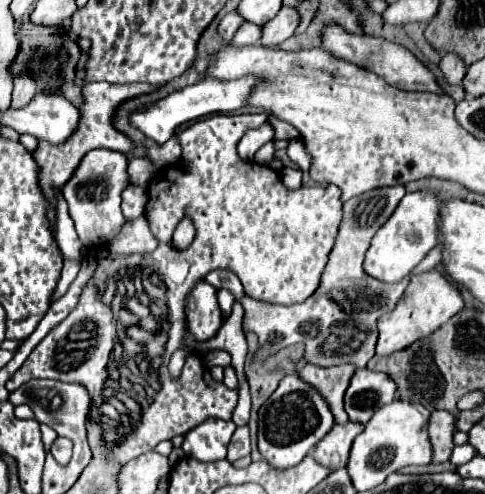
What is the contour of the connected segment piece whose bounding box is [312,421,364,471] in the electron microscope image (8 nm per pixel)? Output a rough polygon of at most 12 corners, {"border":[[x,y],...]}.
{"border":[[334,425],[312,449],[330,471],[346,467],[352,441],[364,425]]}

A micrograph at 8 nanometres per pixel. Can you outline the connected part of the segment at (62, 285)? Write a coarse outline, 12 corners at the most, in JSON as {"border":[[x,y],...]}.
{"border":[[56,193],[56,241],[64,253],[59,299],[77,276],[86,249],[68,203]]}

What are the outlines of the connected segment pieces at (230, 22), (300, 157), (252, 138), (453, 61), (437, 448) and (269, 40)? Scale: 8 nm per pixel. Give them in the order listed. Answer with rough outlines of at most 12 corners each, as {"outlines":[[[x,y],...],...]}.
{"outlines":[[[228,15],[218,25],[218,35],[230,41],[242,25],[240,15]],[[290,139],[286,153],[302,171],[310,167],[310,155],[300,139]],[[268,123],[250,129],[238,143],[238,155],[252,161],[254,153],[274,139]],[[452,53],[444,55],[438,67],[448,85],[458,85],[466,65]],[[434,411],[428,435],[432,463],[448,461],[454,449],[454,417]],[[282,7],[262,25],[262,45],[270,47],[292,37],[296,9]]]}

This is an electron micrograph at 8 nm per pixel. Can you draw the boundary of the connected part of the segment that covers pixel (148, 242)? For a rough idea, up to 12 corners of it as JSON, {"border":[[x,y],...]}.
{"border":[[146,217],[126,221],[108,243],[114,255],[150,253],[158,245]]}

